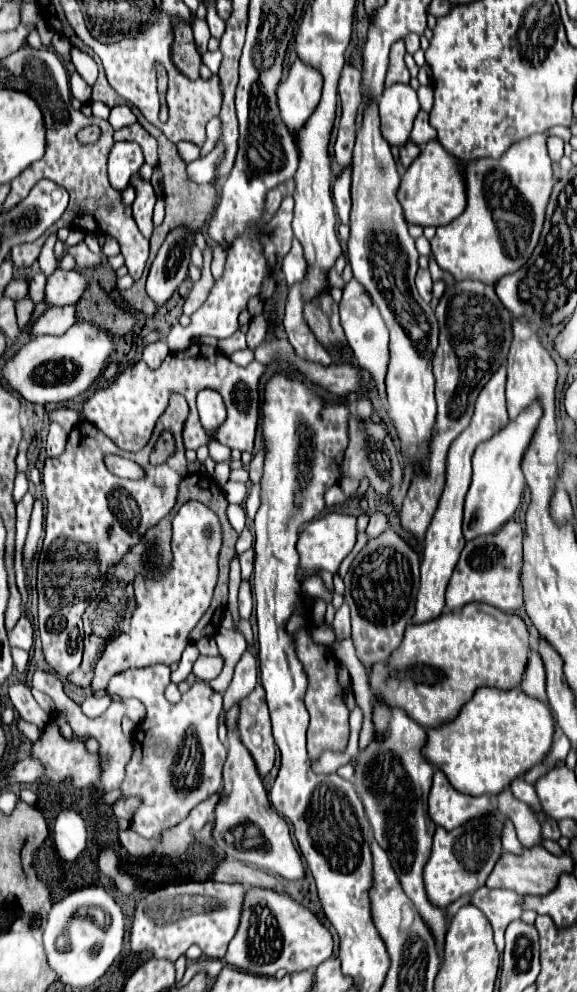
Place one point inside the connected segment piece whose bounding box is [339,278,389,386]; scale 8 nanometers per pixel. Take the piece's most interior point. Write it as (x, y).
(367, 335)

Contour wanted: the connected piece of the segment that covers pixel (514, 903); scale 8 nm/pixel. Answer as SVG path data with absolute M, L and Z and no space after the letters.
M487 886L471 894L471 904L477 906L493 926L497 950L503 952L503 932L507 924L523 914L523 896L511 890L489 890Z

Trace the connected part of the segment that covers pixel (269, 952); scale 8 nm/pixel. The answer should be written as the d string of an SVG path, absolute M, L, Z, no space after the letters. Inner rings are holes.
M251 886L245 890L241 922L227 948L225 962L251 974L275 976L281 968L289 974L317 968L331 952L333 938L309 908L295 902L285 890Z

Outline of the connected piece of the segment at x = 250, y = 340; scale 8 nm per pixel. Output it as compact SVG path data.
M253 316L251 324L249 324L249 332L247 332L247 346L251 350L255 350L267 336L267 320L265 316Z

